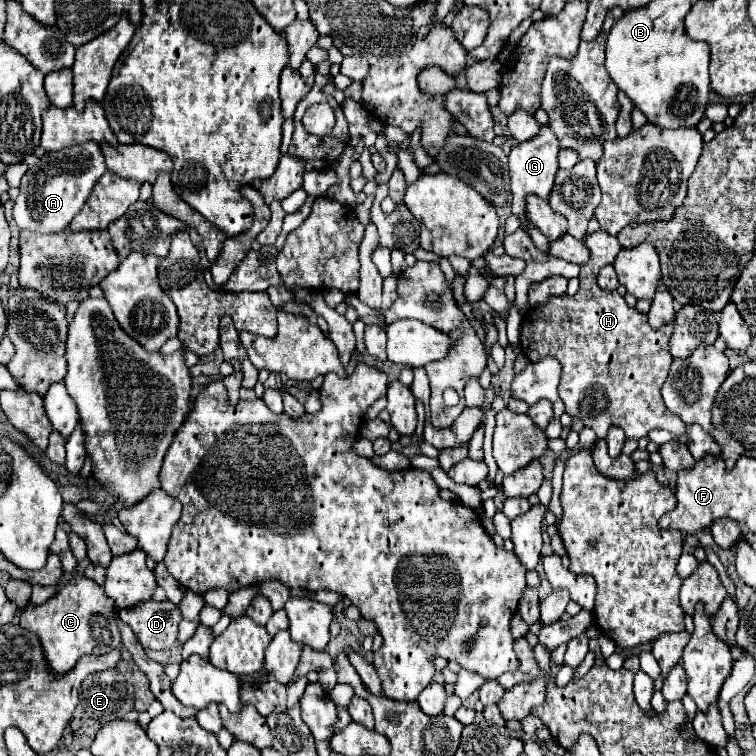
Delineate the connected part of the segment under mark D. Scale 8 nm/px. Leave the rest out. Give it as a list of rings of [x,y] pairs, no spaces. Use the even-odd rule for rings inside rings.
[[[147,600],[119,610],[119,618],[131,626],[145,650],[167,650],[177,642],[177,626],[183,616],[179,606],[169,600]]]

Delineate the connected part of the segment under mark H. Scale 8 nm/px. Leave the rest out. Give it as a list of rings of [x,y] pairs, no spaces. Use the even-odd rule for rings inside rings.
[[[597,230],[585,236],[585,244],[589,248],[589,260],[581,264],[579,274],[579,290],[575,296],[551,296],[545,304],[529,310],[527,320],[521,328],[521,348],[525,356],[535,362],[541,356],[555,356],[561,362],[563,374],[559,384],[559,396],[565,402],[565,410],[573,418],[581,418],[585,426],[593,428],[597,438],[605,438],[609,426],[621,426],[627,438],[643,438],[653,428],[669,430],[677,436],[685,434],[685,424],[679,416],[671,414],[661,400],[661,384],[667,378],[671,366],[669,354],[669,336],[673,332],[673,324],[665,324],[653,330],[647,322],[647,314],[641,314],[637,308],[625,304],[623,296],[617,292],[609,292],[599,288],[597,274],[605,264],[611,264],[621,250],[621,244],[615,236]]]

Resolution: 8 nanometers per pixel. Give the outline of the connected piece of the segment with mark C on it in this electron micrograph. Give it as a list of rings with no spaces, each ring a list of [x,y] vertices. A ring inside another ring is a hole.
[[[73,572],[71,580],[59,594],[43,604],[27,604],[21,614],[21,626],[35,632],[47,652],[47,662],[57,674],[69,672],[85,654],[107,654],[121,646],[121,634],[115,618],[115,602],[105,596],[103,588],[85,574]]]

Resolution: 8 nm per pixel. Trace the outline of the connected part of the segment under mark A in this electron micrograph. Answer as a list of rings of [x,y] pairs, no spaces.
[[[87,140],[83,144],[65,146],[57,152],[47,152],[41,158],[33,158],[29,170],[21,180],[21,194],[13,206],[15,224],[21,230],[31,232],[61,232],[69,226],[73,216],[85,206],[95,182],[107,172],[103,152],[97,142]]]

